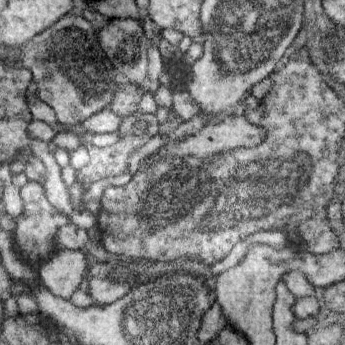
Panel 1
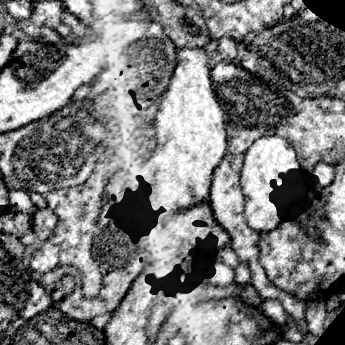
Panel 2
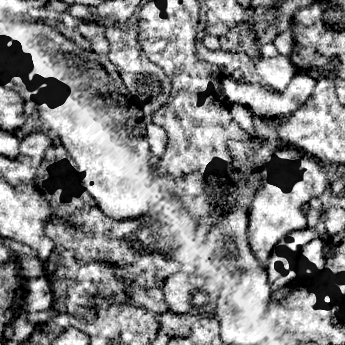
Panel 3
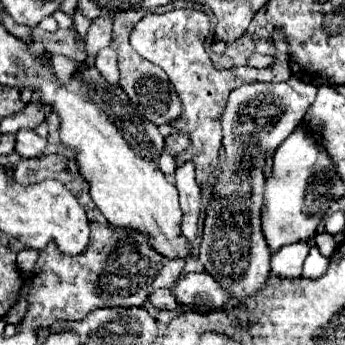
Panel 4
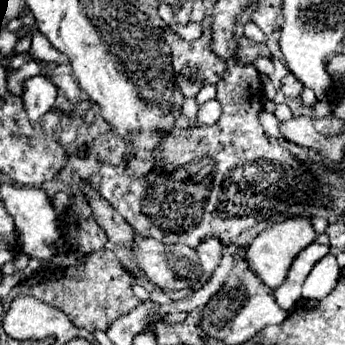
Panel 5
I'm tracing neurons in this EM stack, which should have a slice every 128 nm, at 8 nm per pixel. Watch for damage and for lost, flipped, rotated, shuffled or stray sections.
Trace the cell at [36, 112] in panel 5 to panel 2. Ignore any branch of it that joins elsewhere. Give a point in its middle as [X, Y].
[273, 309]

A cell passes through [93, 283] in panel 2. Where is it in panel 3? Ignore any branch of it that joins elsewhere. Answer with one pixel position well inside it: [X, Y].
[97, 256]

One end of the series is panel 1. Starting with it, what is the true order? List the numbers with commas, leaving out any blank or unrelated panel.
1, 5, 3, 4, 2

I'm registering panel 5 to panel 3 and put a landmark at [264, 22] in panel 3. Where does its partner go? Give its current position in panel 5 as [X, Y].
[321, 34]

